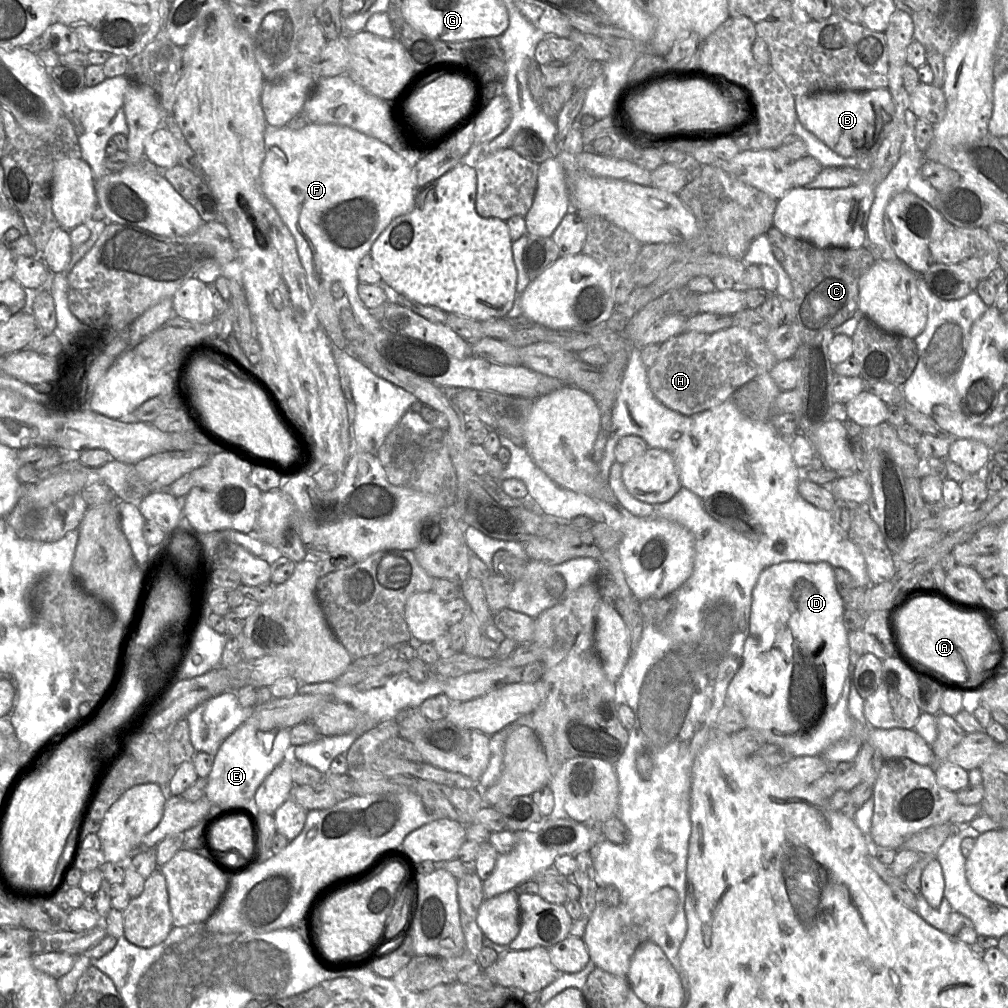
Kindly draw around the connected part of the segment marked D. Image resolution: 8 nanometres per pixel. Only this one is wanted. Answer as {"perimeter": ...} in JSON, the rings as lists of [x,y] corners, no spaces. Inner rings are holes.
{"perimeter":[[[799,561],[782,562],[764,569],[752,592],[749,635],[744,644],[741,666],[727,689],[727,704],[740,710],[746,721],[746,728],[760,731],[768,743],[777,744],[790,752],[793,757],[820,755],[827,747],[843,740],[853,733],[854,722],[848,711],[850,692],[848,631],[843,623],[845,607],[839,595],[834,575],[834,567],[827,562],[806,563]]]}

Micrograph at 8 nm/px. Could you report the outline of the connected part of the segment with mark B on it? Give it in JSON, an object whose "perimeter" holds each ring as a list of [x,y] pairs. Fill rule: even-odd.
{"perimeter":[[[887,88],[818,92],[795,97],[800,123],[843,157],[875,156],[893,129],[896,105]]]}

